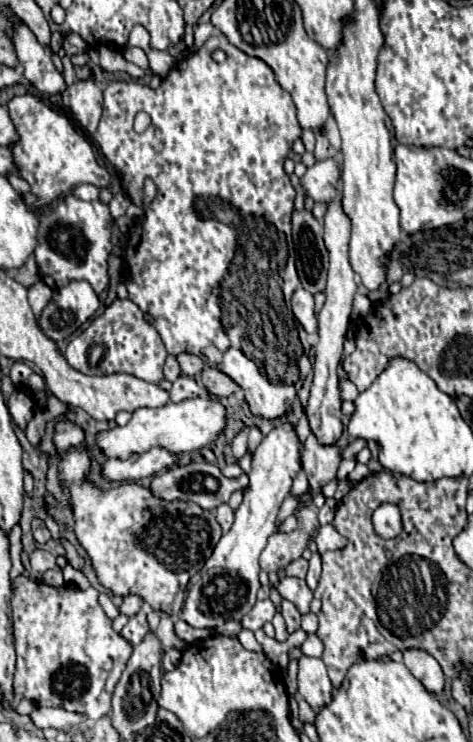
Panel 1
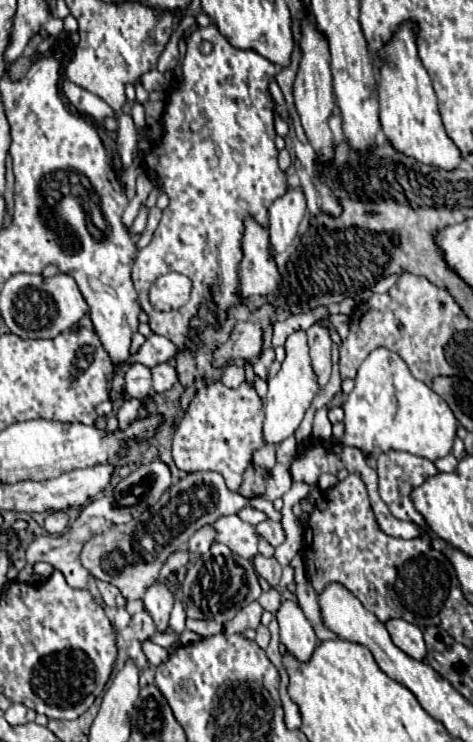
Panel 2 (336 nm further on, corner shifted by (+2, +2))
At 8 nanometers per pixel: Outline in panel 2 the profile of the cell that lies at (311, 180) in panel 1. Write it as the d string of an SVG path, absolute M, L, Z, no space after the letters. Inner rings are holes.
M289 189L269 207L269 245L273 249L273 257L291 247L303 217L305 195L301 189Z

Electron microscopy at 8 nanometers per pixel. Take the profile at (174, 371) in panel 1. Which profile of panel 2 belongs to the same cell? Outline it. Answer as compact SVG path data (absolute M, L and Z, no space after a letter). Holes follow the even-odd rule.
M131 365L125 371L125 395L133 397L133 399L141 399L147 397L151 391L151 371L145 365Z

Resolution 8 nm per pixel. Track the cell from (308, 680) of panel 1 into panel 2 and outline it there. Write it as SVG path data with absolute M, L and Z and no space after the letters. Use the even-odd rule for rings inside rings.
M285 599L277 611L281 643L299 661L307 661L317 647L317 635L295 599Z

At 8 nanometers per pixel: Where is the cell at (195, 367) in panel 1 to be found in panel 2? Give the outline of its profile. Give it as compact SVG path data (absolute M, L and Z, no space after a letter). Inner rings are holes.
M151 333L137 353L129 353L127 363L141 363L141 365L153 367L157 363L173 359L175 353L177 353L177 347L169 339Z

